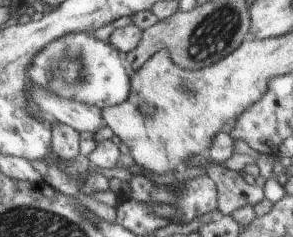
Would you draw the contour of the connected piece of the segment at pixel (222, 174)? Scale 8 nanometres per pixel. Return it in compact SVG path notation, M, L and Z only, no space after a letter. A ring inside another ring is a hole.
M188 158L187 167L201 167L212 178L217 189L217 208L223 215L231 215L243 206L255 206L264 199L263 188L248 184L239 171L235 171L206 158Z

